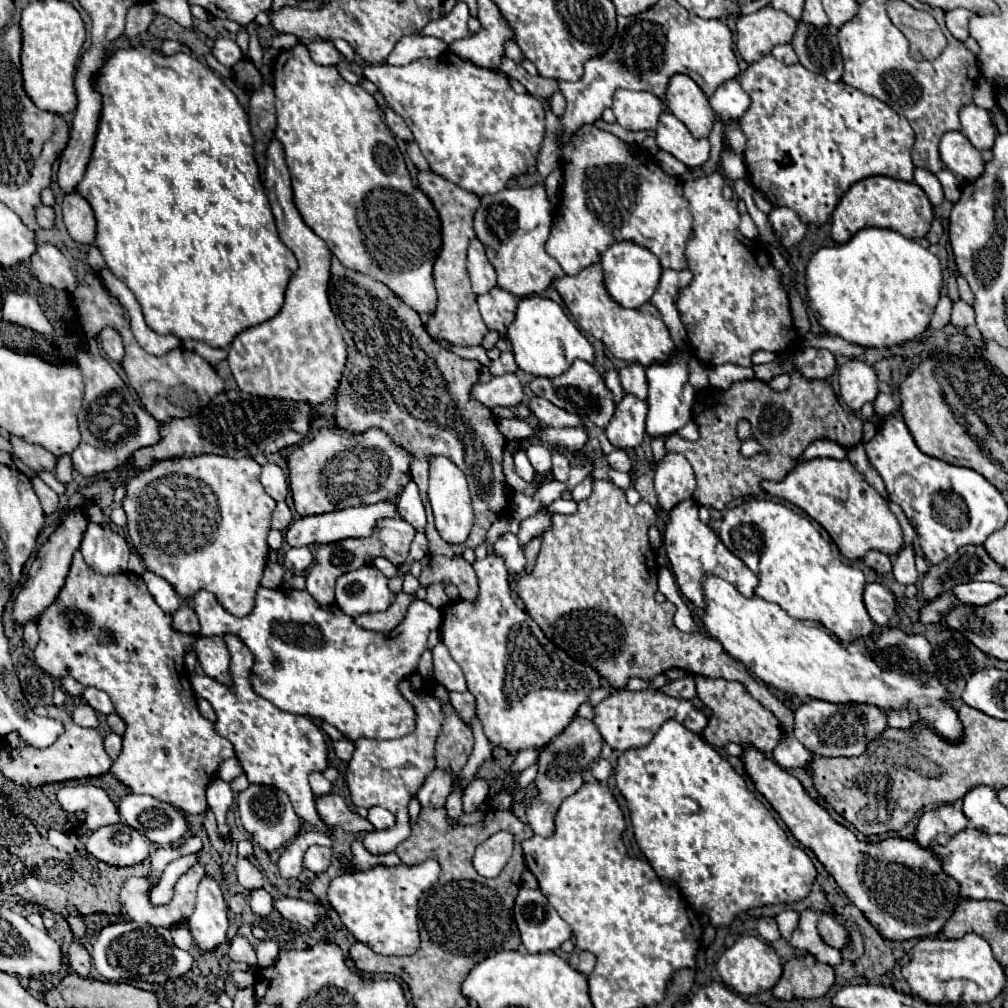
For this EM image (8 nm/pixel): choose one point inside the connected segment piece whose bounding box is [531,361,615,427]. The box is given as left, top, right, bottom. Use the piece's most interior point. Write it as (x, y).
(581, 390)

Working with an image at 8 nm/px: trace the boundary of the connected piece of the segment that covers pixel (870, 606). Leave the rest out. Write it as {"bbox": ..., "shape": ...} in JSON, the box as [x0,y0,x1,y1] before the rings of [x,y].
{"bbox":[863,582,895,627],"shape":[[[876,582],[867,584],[863,593],[863,601],[867,607],[867,613],[879,627],[889,625],[891,619],[895,617],[895,596],[881,584]]]}

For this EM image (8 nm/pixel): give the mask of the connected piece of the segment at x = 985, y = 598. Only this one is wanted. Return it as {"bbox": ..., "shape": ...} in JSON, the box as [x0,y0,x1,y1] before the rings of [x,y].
{"bbox":[953,581,1007,607],"shape":[[[973,581],[973,583],[963,583],[963,585],[957,585],[953,589],[953,593],[957,595],[957,599],[965,605],[973,605],[973,607],[981,607],[981,605],[987,605],[999,597],[1003,597],[1007,591],[997,585],[997,583],[979,583],[979,581]]]}

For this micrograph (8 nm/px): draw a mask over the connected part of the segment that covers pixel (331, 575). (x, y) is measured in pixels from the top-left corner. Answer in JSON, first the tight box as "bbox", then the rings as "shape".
{"bbox":[307,531,385,605],"shape":[[[377,531],[367,537],[367,539],[343,539],[343,541],[337,541],[337,543],[327,543],[327,545],[321,545],[315,553],[315,563],[313,567],[309,569],[307,573],[307,591],[317,599],[321,601],[323,605],[327,603],[333,603],[335,601],[335,581],[343,575],[343,573],[349,573],[349,571],[355,571],[359,569],[365,561],[363,559],[369,559],[369,563],[373,561],[373,557],[385,557],[383,555],[383,545],[379,541],[379,535]]]}

